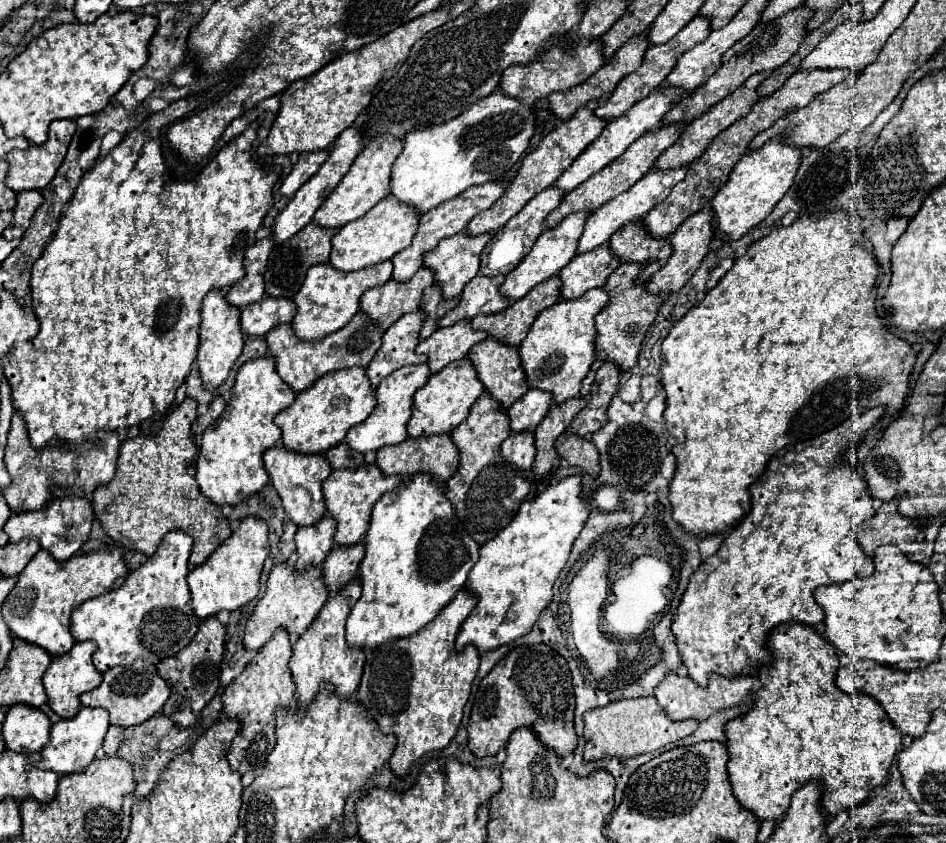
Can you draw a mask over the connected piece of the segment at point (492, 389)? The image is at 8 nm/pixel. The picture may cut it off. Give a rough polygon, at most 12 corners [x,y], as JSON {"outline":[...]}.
{"outline":[[486,337],[468,359],[508,411],[528,393],[516,347]]}

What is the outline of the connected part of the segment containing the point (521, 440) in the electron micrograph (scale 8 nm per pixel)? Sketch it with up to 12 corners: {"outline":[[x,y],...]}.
{"outline":[[530,431],[512,433],[502,445],[504,461],[528,471],[536,457]]}

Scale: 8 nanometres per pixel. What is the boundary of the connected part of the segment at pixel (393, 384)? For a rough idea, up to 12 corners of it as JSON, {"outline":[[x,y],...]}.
{"outline":[[426,365],[382,379],[374,411],[348,431],[346,445],[366,455],[402,443],[412,395]]}

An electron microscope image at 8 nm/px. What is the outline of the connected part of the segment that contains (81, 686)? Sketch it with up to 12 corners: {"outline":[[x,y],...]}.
{"outline":[[74,643],[44,673],[48,705],[62,719],[80,709],[102,675],[94,643]]}

